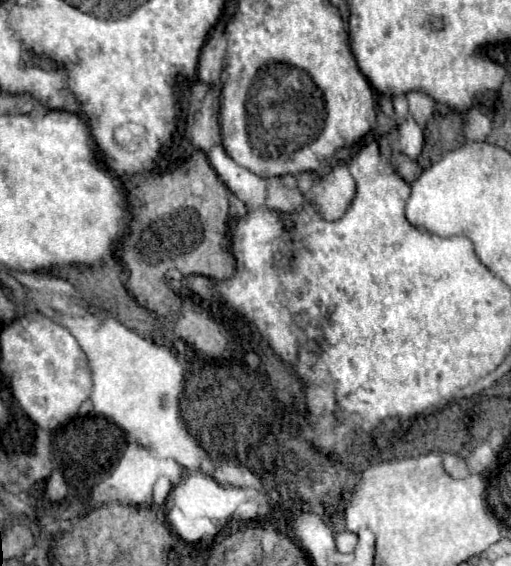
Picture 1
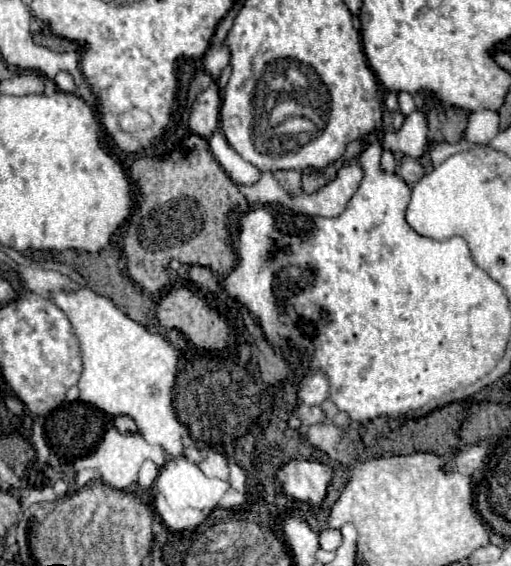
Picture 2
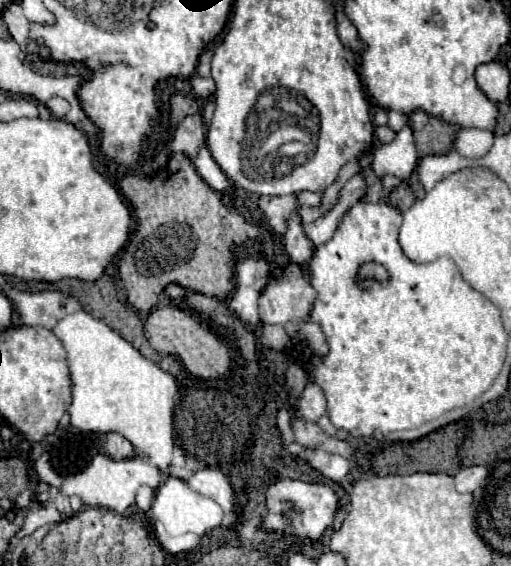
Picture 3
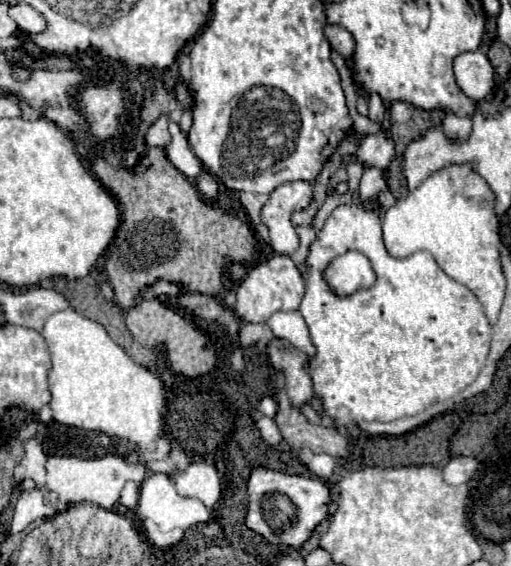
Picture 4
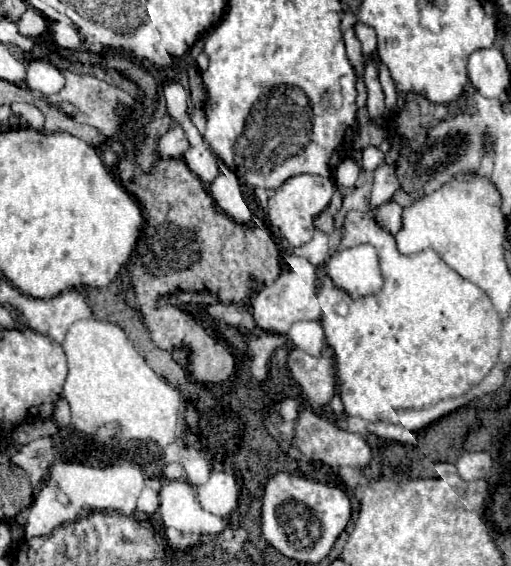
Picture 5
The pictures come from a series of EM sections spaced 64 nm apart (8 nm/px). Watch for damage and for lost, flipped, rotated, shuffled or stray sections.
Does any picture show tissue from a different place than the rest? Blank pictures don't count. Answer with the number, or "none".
none

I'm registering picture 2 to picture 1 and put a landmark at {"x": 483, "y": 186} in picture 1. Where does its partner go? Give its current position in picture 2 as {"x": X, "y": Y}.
{"x": 484, "y": 190}

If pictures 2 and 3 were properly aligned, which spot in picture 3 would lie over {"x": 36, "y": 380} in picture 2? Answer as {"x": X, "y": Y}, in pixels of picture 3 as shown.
{"x": 31, "y": 408}

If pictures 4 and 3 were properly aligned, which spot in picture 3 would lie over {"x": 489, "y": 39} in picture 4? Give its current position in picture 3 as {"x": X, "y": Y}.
{"x": 508, "y": 45}

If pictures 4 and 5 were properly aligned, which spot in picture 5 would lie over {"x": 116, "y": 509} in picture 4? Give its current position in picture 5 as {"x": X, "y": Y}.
{"x": 134, "y": 518}

